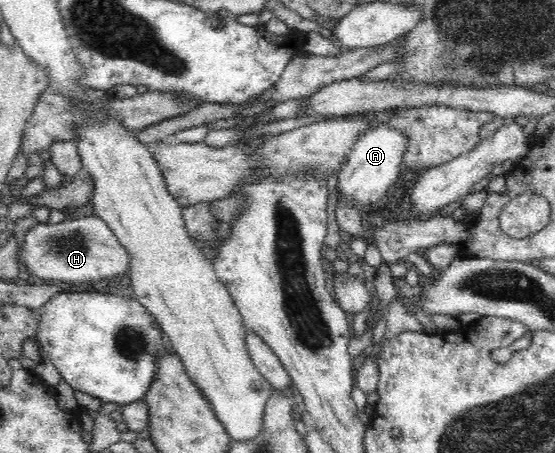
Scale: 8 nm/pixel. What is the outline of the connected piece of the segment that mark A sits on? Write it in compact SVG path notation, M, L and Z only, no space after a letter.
M387 126L367 130L361 136L347 162L338 171L336 185L338 202L357 205L360 211L367 204L377 205L379 198L389 191L389 187L397 184L403 155L407 151L407 138L399 130Z

